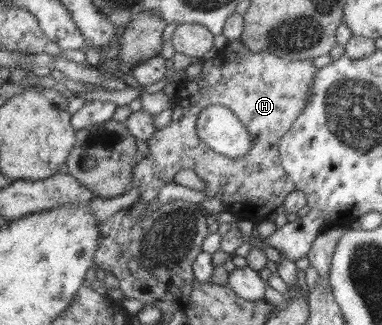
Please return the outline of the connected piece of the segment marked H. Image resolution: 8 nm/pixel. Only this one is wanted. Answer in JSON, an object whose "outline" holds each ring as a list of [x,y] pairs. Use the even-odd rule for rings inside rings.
{"outline":[[[241,39],[229,41],[217,54],[208,60],[202,62],[202,71],[198,77],[193,80],[184,78],[177,84],[177,91],[172,100],[174,106],[182,107],[184,114],[177,121],[172,121],[168,127],[158,130],[154,138],[147,141],[147,156],[139,156],[140,160],[135,166],[133,181],[130,183],[129,190],[136,186],[139,188],[159,188],[174,180],[174,176],[190,168],[195,174],[206,182],[205,193],[208,199],[218,199],[222,202],[224,210],[232,213],[240,222],[244,223],[250,220],[258,220],[260,212],[264,212],[264,221],[268,214],[275,212],[278,206],[283,206],[287,196],[297,190],[297,185],[290,178],[289,172],[283,167],[280,144],[282,138],[293,128],[293,124],[302,111],[309,104],[310,93],[313,92],[312,84],[314,77],[317,76],[317,69],[312,66],[311,60],[288,60],[281,56],[276,56],[271,52],[254,52],[249,49]],[[212,105],[221,105],[230,108],[244,126],[250,130],[250,137],[254,141],[254,150],[246,156],[240,158],[230,158],[225,154],[220,154],[210,149],[198,135],[196,129],[198,118],[204,108]]]}

